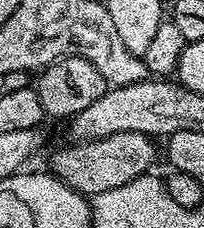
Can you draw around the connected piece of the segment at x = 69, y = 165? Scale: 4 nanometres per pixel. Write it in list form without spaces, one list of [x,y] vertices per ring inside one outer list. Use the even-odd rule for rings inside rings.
[[[113,133],[113,137],[101,137],[100,139],[88,139],[86,141],[75,141],[72,147],[63,147],[51,155],[50,174],[55,175],[65,185],[69,185],[82,195],[94,197],[105,193],[105,189],[117,189],[117,185],[129,185],[137,177],[148,174],[152,170],[151,162],[155,159],[156,140],[149,135],[141,133]]]

